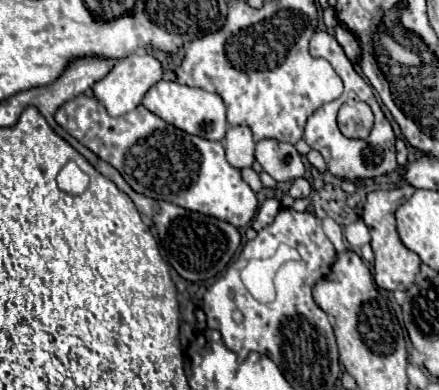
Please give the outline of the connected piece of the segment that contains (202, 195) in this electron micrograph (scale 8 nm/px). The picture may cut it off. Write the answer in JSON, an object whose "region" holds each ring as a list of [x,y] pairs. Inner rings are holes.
{"region":[[[78,95],[60,105],[54,119],[74,139],[118,169],[136,193],[216,217],[238,229],[246,227],[256,215],[258,199],[240,177],[240,171],[226,161],[224,147],[220,143],[200,137],[198,155],[198,143],[192,135],[164,123],[144,105],[138,105],[122,117],[108,117],[94,97]]]}

